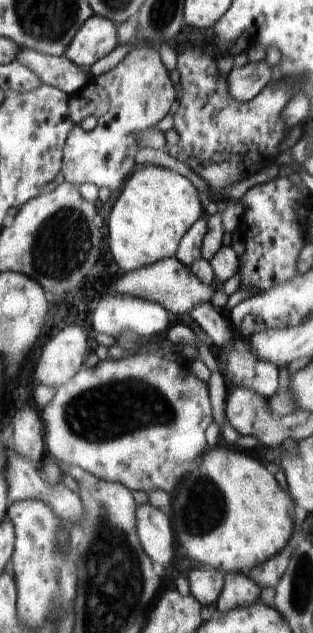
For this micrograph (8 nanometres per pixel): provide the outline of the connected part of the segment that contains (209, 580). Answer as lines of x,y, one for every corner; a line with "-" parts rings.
194,565
187,581
190,593
202,606
215,605
225,585
225,574
213,567

